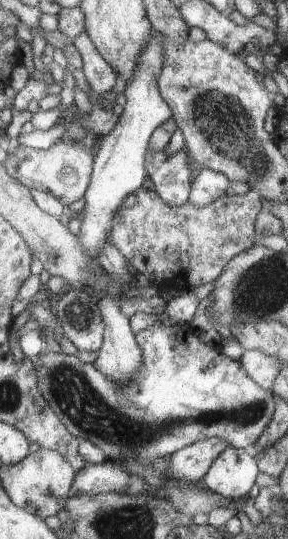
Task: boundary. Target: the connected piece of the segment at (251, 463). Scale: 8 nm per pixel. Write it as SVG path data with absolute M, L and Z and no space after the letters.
M230 447L214 461L203 478L210 490L228 498L244 498L260 476L259 461L250 450Z

